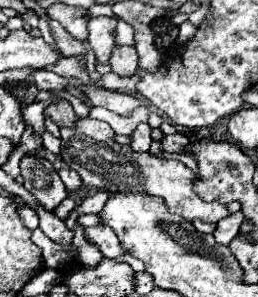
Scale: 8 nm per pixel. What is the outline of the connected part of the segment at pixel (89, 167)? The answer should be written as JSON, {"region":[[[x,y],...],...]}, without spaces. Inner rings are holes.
{"region":[[[77,119],[75,127],[61,127],[61,157],[63,161],[79,173],[85,185],[97,187],[101,191],[147,191],[149,195],[157,195],[165,201],[171,213],[181,215],[187,221],[201,219],[209,223],[217,223],[227,217],[229,211],[221,203],[205,203],[201,201],[193,187],[195,173],[185,167],[177,159],[157,159],[151,153],[135,153],[127,145],[119,145],[115,141],[113,129],[95,119]]]}

